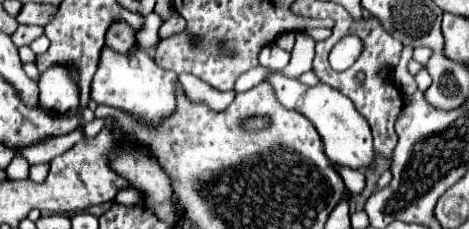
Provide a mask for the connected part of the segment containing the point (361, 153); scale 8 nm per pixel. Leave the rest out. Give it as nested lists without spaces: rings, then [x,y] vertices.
[[[270,73],[264,81],[274,89],[276,99],[280,99],[280,105],[284,105],[286,109],[294,109],[312,121],[312,125],[322,137],[324,151],[330,161],[352,167],[352,169],[372,167],[374,147],[372,147],[372,133],[370,133],[368,121],[364,121],[364,117],[356,111],[354,103],[348,101],[348,97],[344,97],[342,93],[338,93],[336,89],[324,83],[308,87],[300,83],[298,79],[290,79],[280,73]]]

